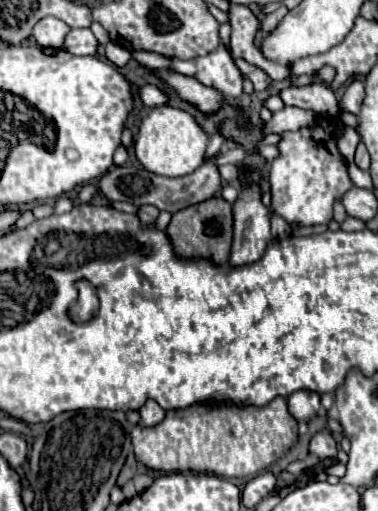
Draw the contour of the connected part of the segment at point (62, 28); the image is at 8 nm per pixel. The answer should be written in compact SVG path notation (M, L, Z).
M46 16L34 26L36 42L46 48L62 48L68 32L70 32L70 26L54 16Z

